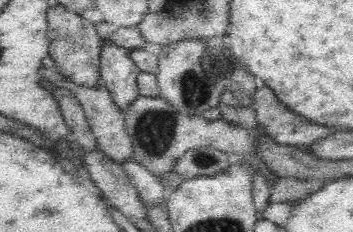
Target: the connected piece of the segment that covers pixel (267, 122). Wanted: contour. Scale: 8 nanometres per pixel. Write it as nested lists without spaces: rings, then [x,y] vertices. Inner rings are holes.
[[[257,88],[251,94],[251,108],[264,133],[282,145],[305,147],[325,138],[335,127],[315,124],[285,107],[271,88]]]

